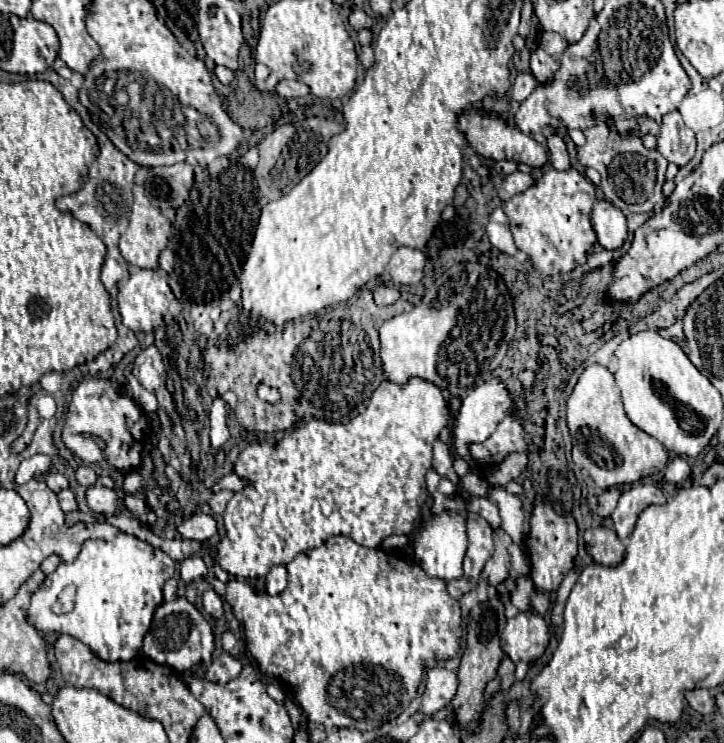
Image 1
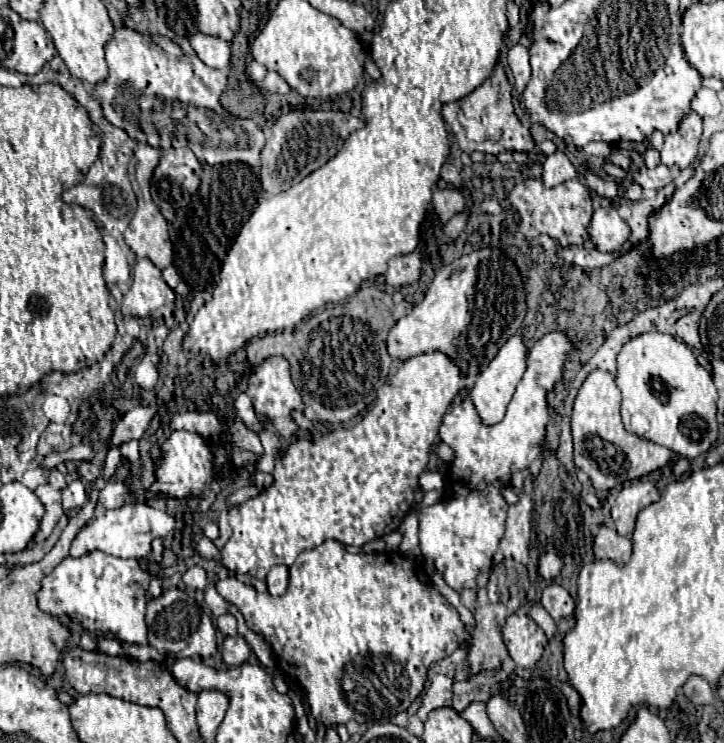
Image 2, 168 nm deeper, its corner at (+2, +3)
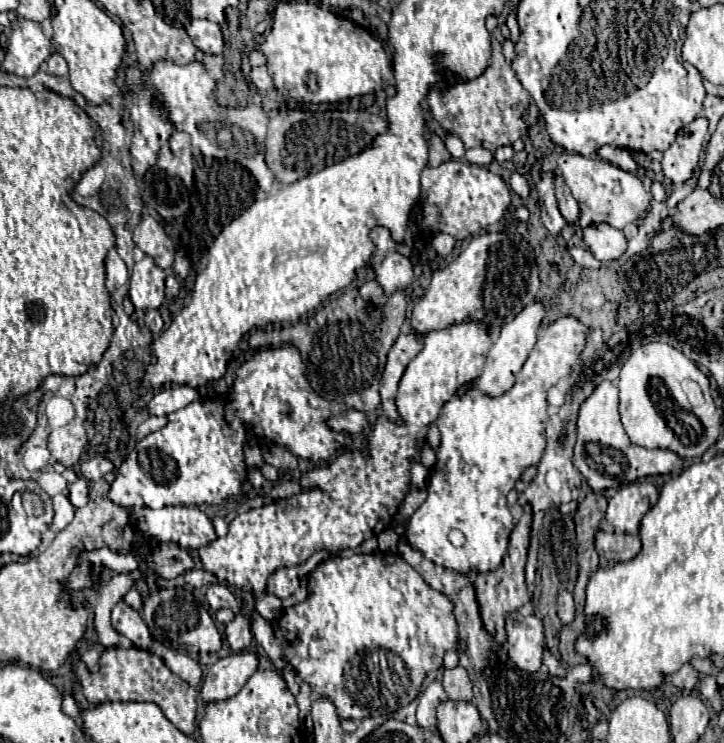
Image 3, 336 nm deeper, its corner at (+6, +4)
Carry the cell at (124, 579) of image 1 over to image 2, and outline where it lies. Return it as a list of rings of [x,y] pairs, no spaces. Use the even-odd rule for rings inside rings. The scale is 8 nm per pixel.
[[[91,551],[79,559],[63,559],[53,573],[43,579],[37,601],[43,611],[79,621],[89,631],[103,631],[119,641],[147,645],[145,603],[151,579],[153,575],[137,559],[119,559],[101,551]]]

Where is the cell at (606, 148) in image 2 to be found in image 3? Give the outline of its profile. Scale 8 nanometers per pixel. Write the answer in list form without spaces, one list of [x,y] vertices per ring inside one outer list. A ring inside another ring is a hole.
[[[601,146],[597,148],[597,156],[627,170],[627,172],[635,172],[637,170],[637,164],[635,160],[629,156],[629,152],[625,148],[615,148],[615,146]]]

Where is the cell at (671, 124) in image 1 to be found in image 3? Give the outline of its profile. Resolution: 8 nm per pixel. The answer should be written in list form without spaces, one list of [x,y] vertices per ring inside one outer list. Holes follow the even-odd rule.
[[[697,116],[691,124],[683,126],[677,132],[675,142],[663,152],[661,160],[663,174],[669,180],[673,180],[673,184],[681,184],[693,176],[705,134],[707,134],[707,118]]]

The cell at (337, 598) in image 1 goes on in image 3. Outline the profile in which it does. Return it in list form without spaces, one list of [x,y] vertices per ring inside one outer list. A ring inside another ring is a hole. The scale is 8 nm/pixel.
[[[389,552],[353,554],[349,558],[337,556],[337,558],[331,558],[331,560],[319,562],[307,574],[307,592],[311,592],[311,594],[303,602],[299,602],[297,606],[289,606],[289,608],[281,610],[281,616],[277,620],[273,620],[273,630],[275,630],[275,636],[277,636],[279,644],[283,646],[285,660],[293,666],[293,670],[301,676],[301,680],[311,686],[311,700],[313,702],[321,700],[321,698],[331,700],[335,704],[337,716],[341,720],[345,720],[345,718],[363,720],[363,718],[369,718],[369,716],[389,716],[389,714],[397,712],[399,708],[407,706],[419,694],[425,674],[443,664],[443,654],[447,650],[457,648],[457,620],[453,616],[453,606],[451,606],[449,598],[439,594],[437,590],[431,590],[431,586],[425,584],[421,574],[415,572],[407,562],[403,562],[403,558],[399,558],[399,554],[389,554]]]

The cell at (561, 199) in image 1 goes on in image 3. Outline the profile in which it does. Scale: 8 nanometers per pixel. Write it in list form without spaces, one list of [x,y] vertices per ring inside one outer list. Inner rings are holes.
[[[559,176],[555,180],[555,194],[557,194],[557,202],[559,202],[559,212],[563,214],[565,222],[575,224],[581,218],[581,210],[579,210],[579,204],[575,202],[571,190],[567,190],[567,184]]]

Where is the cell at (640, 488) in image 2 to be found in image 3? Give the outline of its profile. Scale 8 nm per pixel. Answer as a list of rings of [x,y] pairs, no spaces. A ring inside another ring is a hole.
[[[633,482],[617,490],[609,500],[607,522],[625,534],[639,532],[639,520],[657,502],[659,492],[651,482]]]

